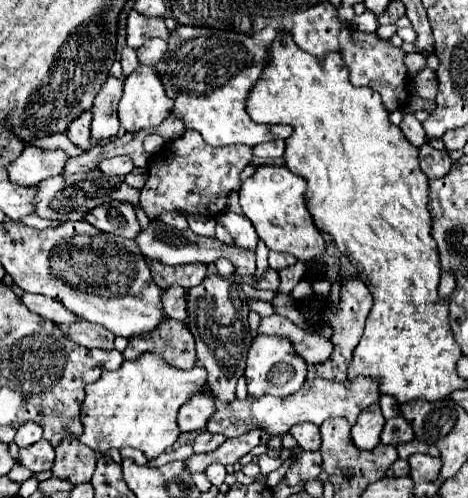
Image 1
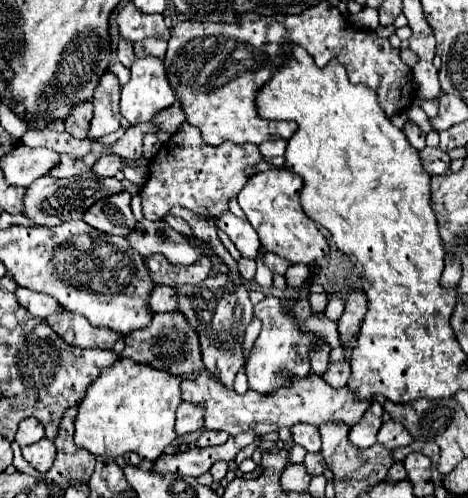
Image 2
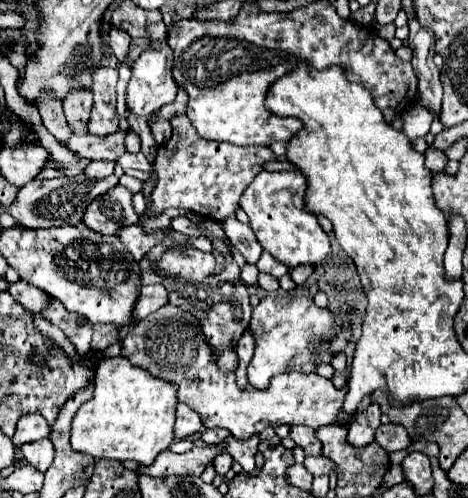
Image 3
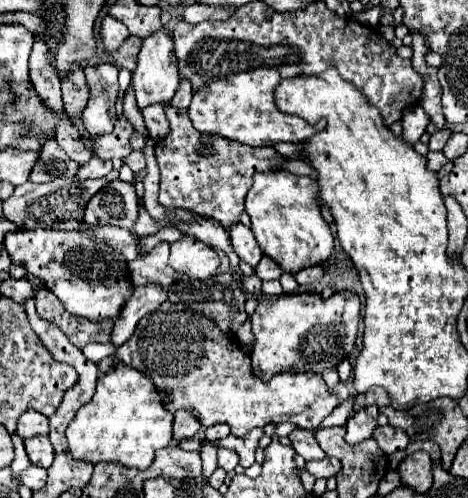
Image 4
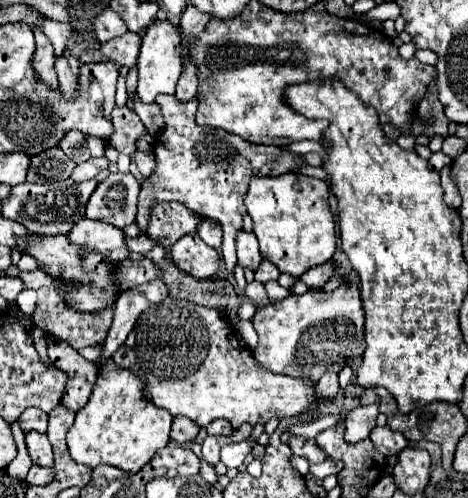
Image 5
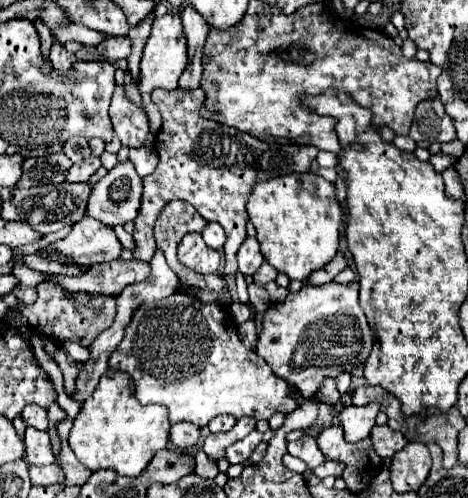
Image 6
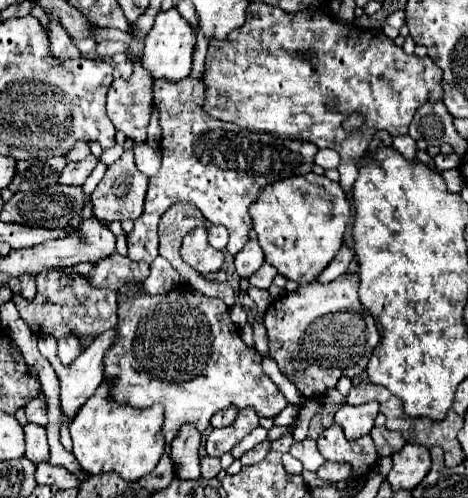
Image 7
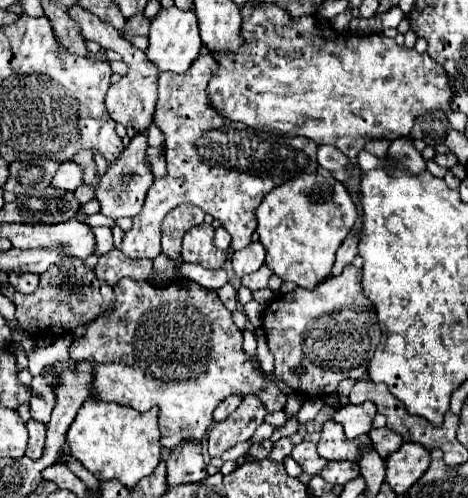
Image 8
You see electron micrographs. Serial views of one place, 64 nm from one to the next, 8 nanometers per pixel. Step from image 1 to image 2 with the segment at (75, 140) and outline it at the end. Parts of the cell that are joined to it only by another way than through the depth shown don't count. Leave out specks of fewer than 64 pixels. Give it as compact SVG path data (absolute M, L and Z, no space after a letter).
M78 104L72 112L72 116L68 116L68 120L64 122L66 132L78 140L86 140L90 120L92 120L92 104Z

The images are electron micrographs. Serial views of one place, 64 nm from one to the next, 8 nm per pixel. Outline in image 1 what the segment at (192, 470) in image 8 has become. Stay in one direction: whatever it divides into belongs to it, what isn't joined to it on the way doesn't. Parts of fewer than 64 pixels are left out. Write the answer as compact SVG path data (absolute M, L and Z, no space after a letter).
M200 392L196 396L192 396L192 400L188 400L178 414L178 426L182 432L190 432L190 430L204 430L208 418L216 412L214 406L214 398L206 392Z

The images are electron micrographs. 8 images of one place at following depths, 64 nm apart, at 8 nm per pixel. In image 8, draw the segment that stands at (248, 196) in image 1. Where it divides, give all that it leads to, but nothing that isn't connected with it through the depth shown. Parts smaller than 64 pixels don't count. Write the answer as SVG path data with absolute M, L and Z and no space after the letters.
M322 174L292 178L272 188L254 214L258 220L256 232L266 248L266 266L284 282L294 282L302 288L314 288L326 280L336 250L358 218L356 206L344 184Z

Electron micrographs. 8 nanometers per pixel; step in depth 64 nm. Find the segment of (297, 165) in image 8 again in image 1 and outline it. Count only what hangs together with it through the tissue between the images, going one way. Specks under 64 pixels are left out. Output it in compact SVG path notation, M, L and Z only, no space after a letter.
M186 130L174 142L162 146L148 164L148 180L140 192L140 206L148 218L156 218L162 212L178 210L184 214L196 214L202 218L218 218L226 210L230 192L240 188L240 172L252 160L252 148L228 146L212 148L204 144L198 132Z

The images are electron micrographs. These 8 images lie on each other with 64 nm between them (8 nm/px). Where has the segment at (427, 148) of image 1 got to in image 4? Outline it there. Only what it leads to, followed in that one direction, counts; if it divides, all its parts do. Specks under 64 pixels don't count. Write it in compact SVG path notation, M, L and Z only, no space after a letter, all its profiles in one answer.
M428 152L426 158L428 158L428 168L434 172L438 172L448 162L448 158L442 152Z

